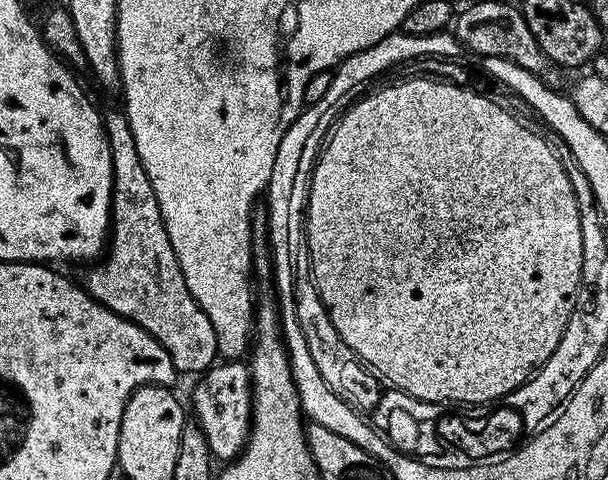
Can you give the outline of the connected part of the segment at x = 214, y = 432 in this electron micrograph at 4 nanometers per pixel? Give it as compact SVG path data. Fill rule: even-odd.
M220 361L197 379L200 380L192 391L195 422L199 423L213 456L217 460L231 461L244 450L252 429L252 376L248 374L248 364L244 361Z

